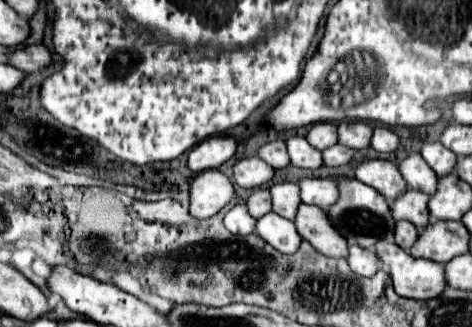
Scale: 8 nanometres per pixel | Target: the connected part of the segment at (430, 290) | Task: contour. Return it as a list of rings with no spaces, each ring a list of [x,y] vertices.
[[[378,241],[376,255],[392,275],[394,291],[408,299],[434,299],[446,289],[444,265],[416,259],[392,241]]]

